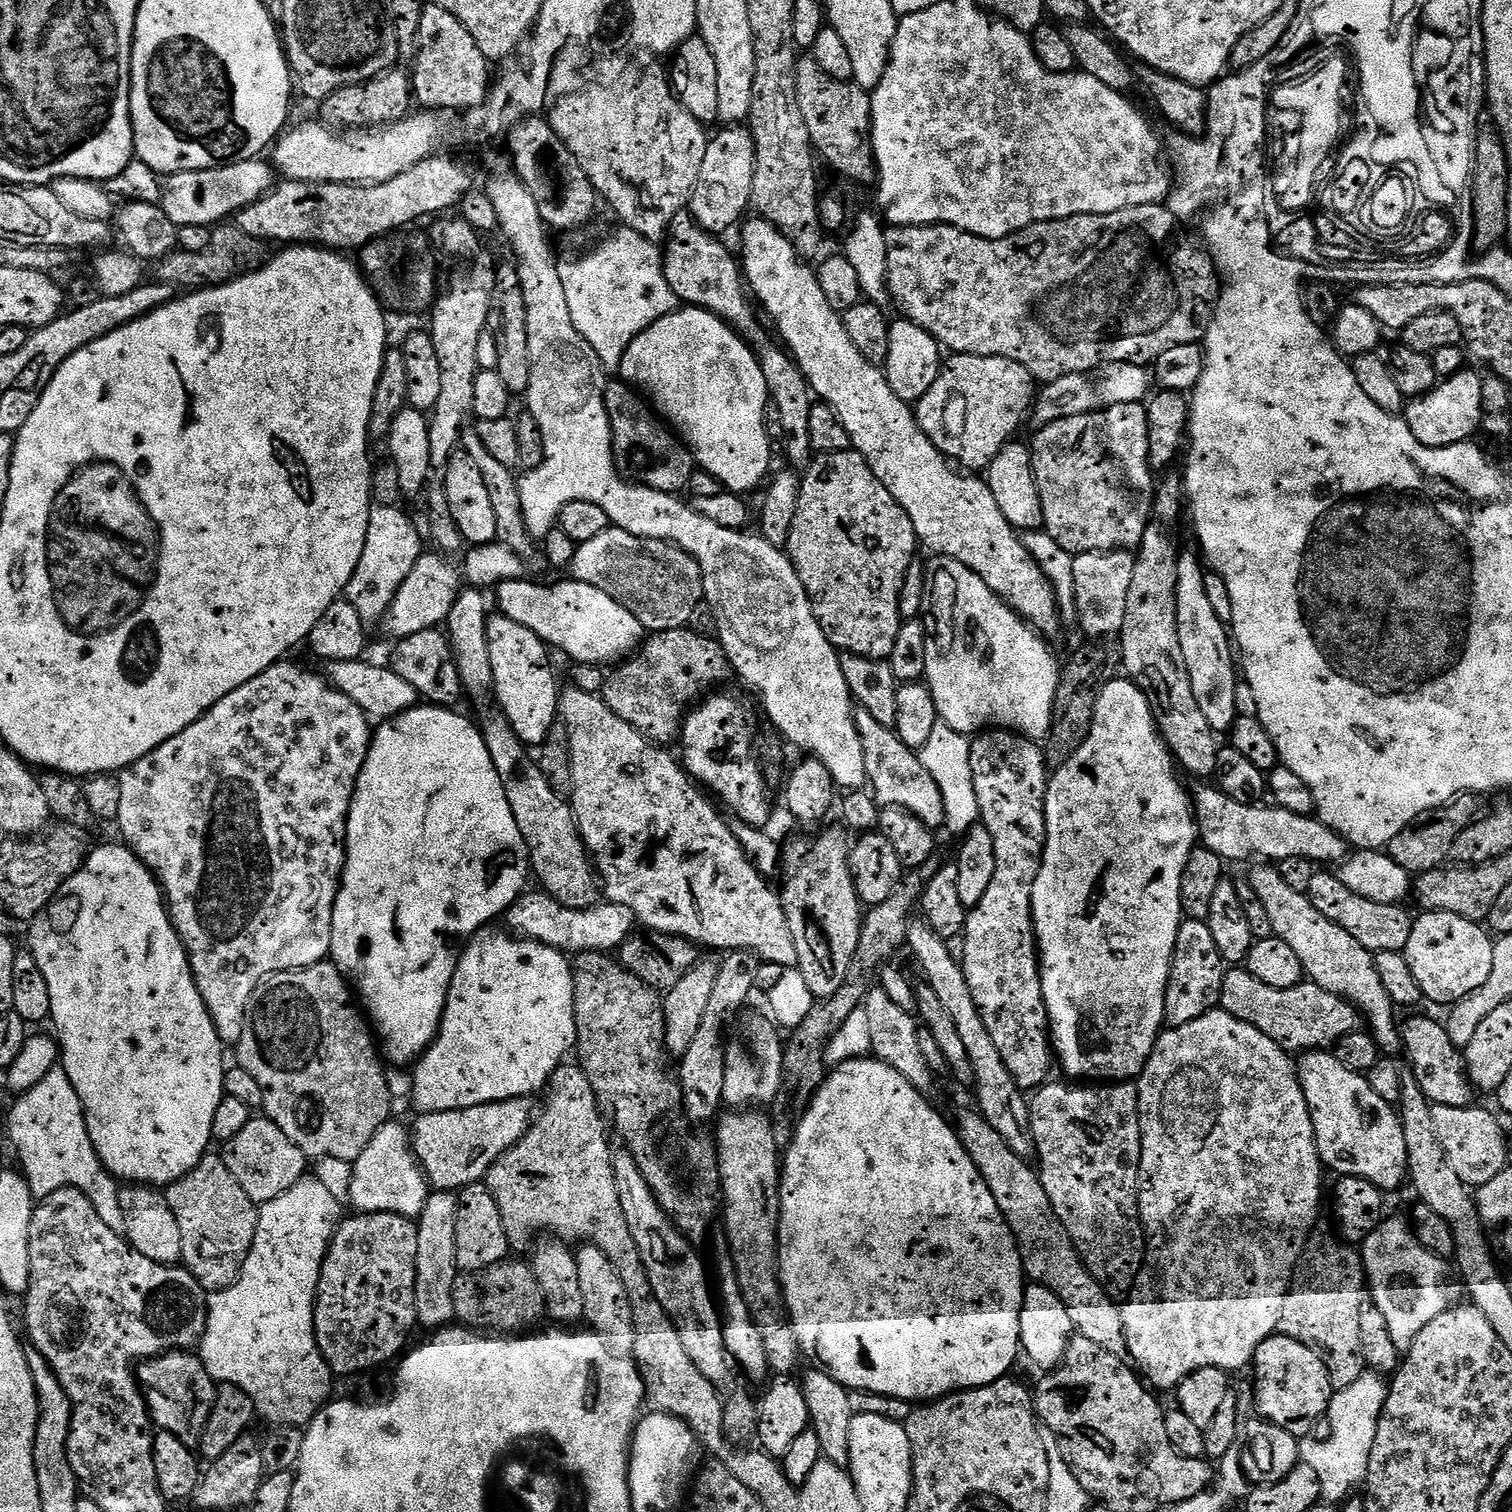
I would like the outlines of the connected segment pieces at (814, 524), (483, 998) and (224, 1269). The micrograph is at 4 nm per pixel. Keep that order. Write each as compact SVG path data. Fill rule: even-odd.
M851 458L845 464L836 464L832 468L832 472L824 464L809 463L803 469L800 476L800 493L798 494L797 513L794 514L793 525L790 526L788 544L786 547L786 555L792 561L794 570L798 574L798 578L802 582L802 586L806 590L808 600L812 603L812 609L816 615L816 620L820 623L820 629L826 634L826 638L838 650L843 650L845 653L853 656L865 656L871 660L887 660L892 647L894 646L894 638L898 638L898 630L902 623L900 618L900 586L904 579L904 571L907 570L910 560L909 557L891 556L888 553L888 547L891 544L896 544L900 540L900 532L892 524L856 524L852 525L852 507L859 500L868 500L872 496L871 488L874 488L874 477L868 471L868 465L861 462L859 459Z
M484 930L479 934L471 937L467 941L468 949L463 953L459 953L456 969L452 975L452 981L448 987L448 1001L444 1007L444 1016L440 1020L440 1031L436 1033L436 1039L428 1045L427 1052L419 1057L418 1063L415 1065L416 1077L412 1080L412 1100L417 1104L421 1113L428 1112L453 1112L454 1110L462 1110L470 1106L482 1106L483 1104L493 1104L499 1100L513 1100L519 1096L525 1098L531 1097L531 1092L536 1092L540 1087L543 1089L549 1083L556 1068L561 1066L565 1061L565 1057L560 1055L560 1050L555 1049L551 1036L551 1023L548 1017L541 1013L542 1008L538 1007L539 995L541 990L536 988L538 984L538 975L540 969L530 961L529 955L524 948L524 940L517 938L515 935L503 932L488 932L492 930Z
M206 1154L180 1180L167 1185L166 1205L178 1221L182 1237L182 1259L205 1293L228 1289L240 1275L241 1266L252 1248L259 1216L258 1205L238 1186L226 1170L223 1155Z

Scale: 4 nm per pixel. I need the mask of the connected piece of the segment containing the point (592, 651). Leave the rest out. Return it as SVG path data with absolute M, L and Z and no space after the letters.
M571 578L553 588L542 588L526 579L506 580L495 586L494 604L500 607L497 608L499 615L526 626L526 630L539 636L545 645L553 649L561 648L570 661L599 666L615 665L631 657L645 639L646 631L634 613L602 590Z

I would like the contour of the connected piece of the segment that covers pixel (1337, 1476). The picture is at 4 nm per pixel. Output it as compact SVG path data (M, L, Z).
M1366 1370L1358 1382L1350 1382L1350 1386L1333 1391L1326 1413L1326 1421L1332 1427L1328 1440L1300 1440L1300 1463L1318 1473L1320 1499L1323 1503L1339 1505L1353 1495L1352 1488L1359 1484L1361 1487L1367 1481L1374 1438L1378 1434L1378 1422L1384 1413L1387 1397L1388 1384L1385 1377Z

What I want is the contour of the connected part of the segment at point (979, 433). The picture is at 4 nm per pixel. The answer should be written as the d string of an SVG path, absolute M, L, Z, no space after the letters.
M952 354L947 358L949 360L943 361L934 386L926 390L921 400L915 401L916 420L920 429L930 438L930 442L949 461L955 462L964 470L987 469L992 459L1004 449L1005 444L1015 437L1012 435L1019 430L1020 423L1029 415L1034 404L1034 377L1021 364L1015 364L1013 360L1001 356Z

